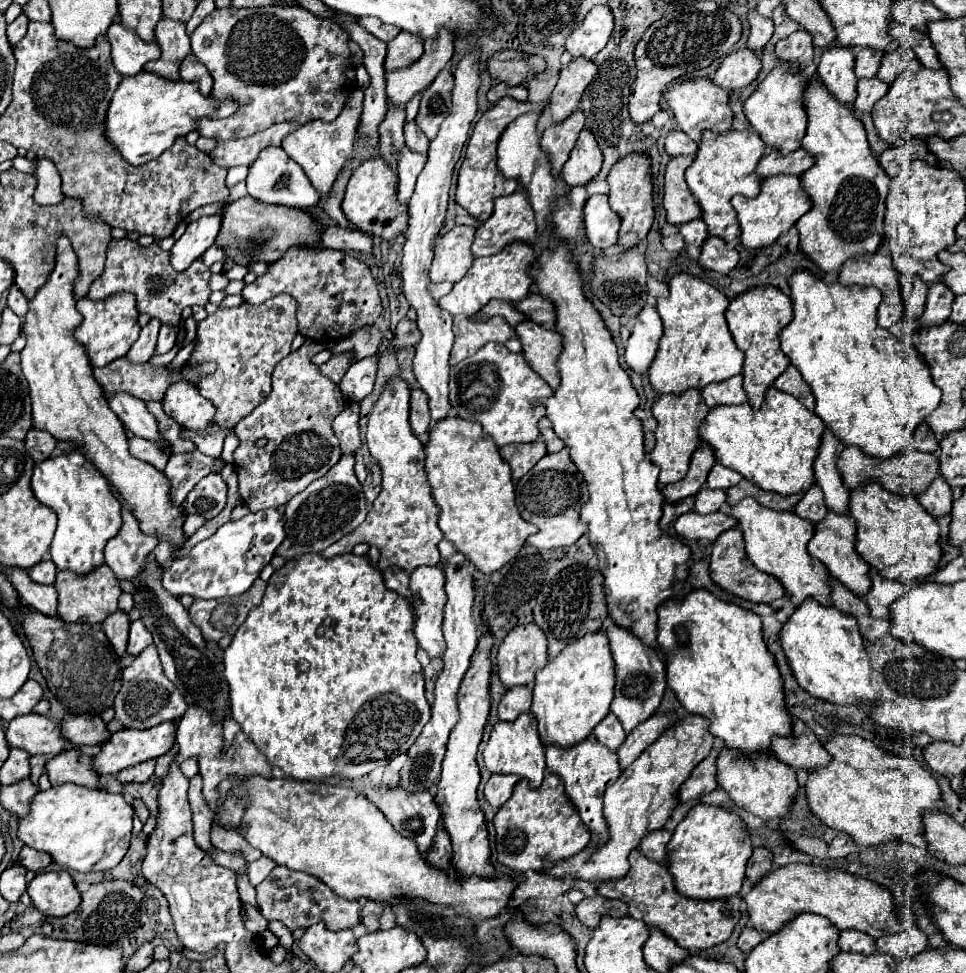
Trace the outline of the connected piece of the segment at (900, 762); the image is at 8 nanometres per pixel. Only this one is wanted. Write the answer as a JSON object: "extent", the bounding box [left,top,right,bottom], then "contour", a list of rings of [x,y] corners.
{"extent":[806,735,942,847],"contour":[[[836,735],[826,743],[826,751],[832,755],[832,763],[820,769],[814,769],[808,773],[806,783],[806,797],[808,805],[814,811],[814,815],[828,827],[836,831],[844,831],[852,835],[852,839],[858,845],[878,847],[890,841],[898,841],[904,835],[924,835],[924,823],[922,813],[926,811],[940,811],[942,791],[938,781],[932,777],[932,773],[924,771],[920,763],[910,757],[898,757],[882,751],[872,741],[866,741],[856,735]]]}

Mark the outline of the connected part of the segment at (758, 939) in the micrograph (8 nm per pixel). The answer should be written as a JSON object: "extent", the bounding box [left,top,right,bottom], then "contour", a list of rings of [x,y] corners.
{"extent":[738,927,770,953],"contour":[[[746,927],[742,933],[740,933],[740,937],[738,937],[738,949],[742,951],[742,953],[750,953],[758,943],[762,943],[764,939],[768,939],[770,935],[768,933],[762,933],[762,931],[756,931],[756,929],[752,929],[752,927]]]}

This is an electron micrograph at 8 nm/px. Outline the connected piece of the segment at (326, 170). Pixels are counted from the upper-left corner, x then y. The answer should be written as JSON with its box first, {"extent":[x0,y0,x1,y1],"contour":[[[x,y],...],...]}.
{"extent":[284,89,362,197],"contour":[[[356,89],[348,99],[348,105],[342,109],[340,117],[330,123],[324,121],[310,121],[300,125],[290,137],[284,139],[284,151],[306,171],[310,183],[316,187],[320,197],[328,197],[328,189],[332,189],[340,169],[344,169],[344,161],[352,157],[352,145],[356,145],[356,125],[360,125],[360,109],[362,109],[362,89]]]}

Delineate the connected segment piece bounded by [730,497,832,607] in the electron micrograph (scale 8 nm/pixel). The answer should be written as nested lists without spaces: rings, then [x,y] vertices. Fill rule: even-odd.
[[[746,497],[744,501],[740,501],[740,505],[730,507],[730,515],[738,519],[738,527],[744,533],[748,559],[760,571],[776,577],[782,583],[786,597],[790,597],[794,607],[808,597],[820,601],[822,605],[832,605],[830,601],[832,577],[828,575],[828,569],[820,561],[812,559],[810,553],[806,551],[806,545],[814,533],[814,523],[800,519],[796,513],[780,513],[766,509],[752,497]]]

